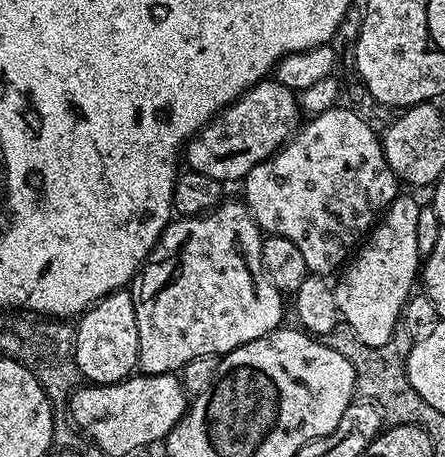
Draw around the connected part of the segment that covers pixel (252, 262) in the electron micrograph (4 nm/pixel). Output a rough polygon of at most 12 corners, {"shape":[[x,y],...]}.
{"shape":[[242,201],[168,222],[130,283],[138,369],[263,338],[284,295]]}

